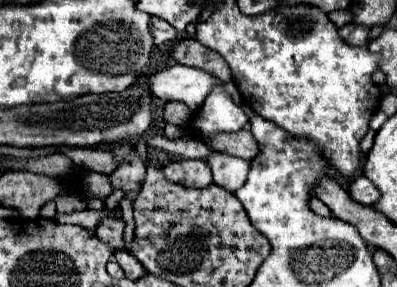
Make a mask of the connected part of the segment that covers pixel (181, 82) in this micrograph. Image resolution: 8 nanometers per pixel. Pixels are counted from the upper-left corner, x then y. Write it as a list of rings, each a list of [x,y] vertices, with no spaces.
[[[175,64],[149,78],[151,92],[167,102],[183,102],[191,110],[199,110],[203,100],[215,90],[223,90],[231,96],[235,104],[241,104],[241,94],[233,82],[223,82],[199,68]]]

